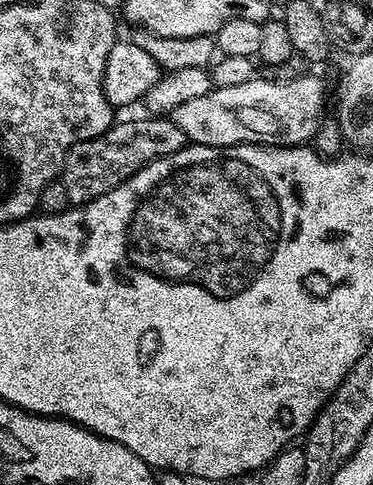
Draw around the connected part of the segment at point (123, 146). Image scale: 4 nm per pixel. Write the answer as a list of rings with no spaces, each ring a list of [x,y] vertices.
[[[160,119],[164,121],[132,121],[124,129],[121,135],[119,128],[107,129],[100,137],[95,137],[93,141],[87,142],[88,154],[84,157],[84,166],[80,169],[80,177],[84,180],[84,185],[89,189],[89,194],[99,195],[109,193],[114,187],[118,187],[122,182],[128,181],[144,165],[149,165],[151,161],[157,161],[159,157],[169,157],[171,153],[177,153],[184,148],[186,138],[182,128],[175,125],[171,119]]]

